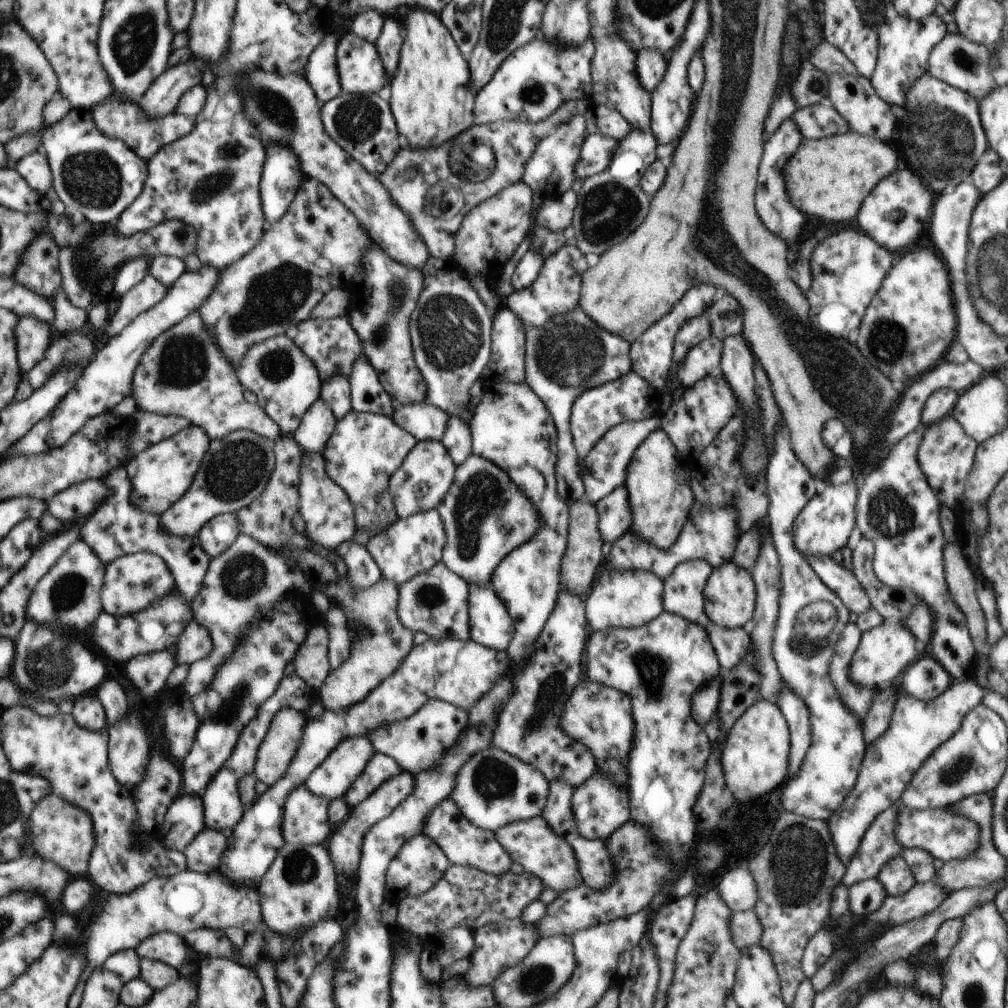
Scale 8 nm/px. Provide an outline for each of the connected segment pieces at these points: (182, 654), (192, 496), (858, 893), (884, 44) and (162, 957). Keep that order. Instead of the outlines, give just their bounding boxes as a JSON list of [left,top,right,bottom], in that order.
[[173,618,213,665],[161,429,276,536],[850,880,886,919],[869,12,947,107],[136,932,190,970]]

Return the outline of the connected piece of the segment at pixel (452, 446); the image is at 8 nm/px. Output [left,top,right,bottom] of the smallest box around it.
[441,415,473,467]

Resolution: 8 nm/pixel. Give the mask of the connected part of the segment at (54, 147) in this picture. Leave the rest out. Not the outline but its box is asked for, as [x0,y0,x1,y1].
[43,108,150,229]

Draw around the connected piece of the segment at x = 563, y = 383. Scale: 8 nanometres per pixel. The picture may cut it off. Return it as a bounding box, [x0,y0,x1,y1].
[525,306,632,509]

